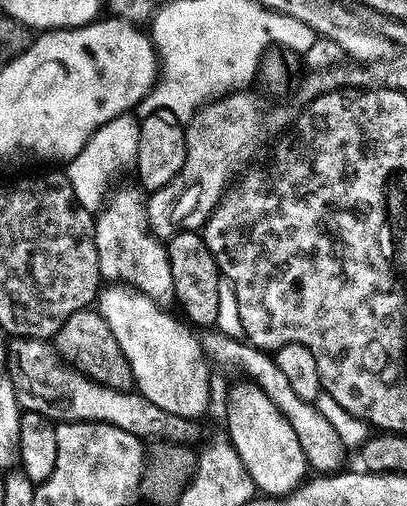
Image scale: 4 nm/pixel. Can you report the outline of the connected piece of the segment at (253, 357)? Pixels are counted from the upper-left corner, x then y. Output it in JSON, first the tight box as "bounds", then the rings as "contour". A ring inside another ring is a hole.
{"bounds":[200,330,347,474],"contour":[[[205,330],[200,333],[201,348],[205,351],[206,357],[214,365],[230,364],[233,368],[242,368],[254,383],[260,385],[275,406],[291,423],[291,428],[299,440],[299,446],[304,450],[306,465],[314,473],[321,474],[326,470],[340,471],[344,467],[345,453],[347,447],[342,442],[337,430],[333,428],[329,420],[321,414],[320,410],[312,401],[307,401],[296,394],[292,389],[284,373],[280,371],[270,353],[264,349],[255,348],[244,339],[236,340],[233,336],[224,336],[218,330]],[[217,363],[217,364],[216,364]]]}

